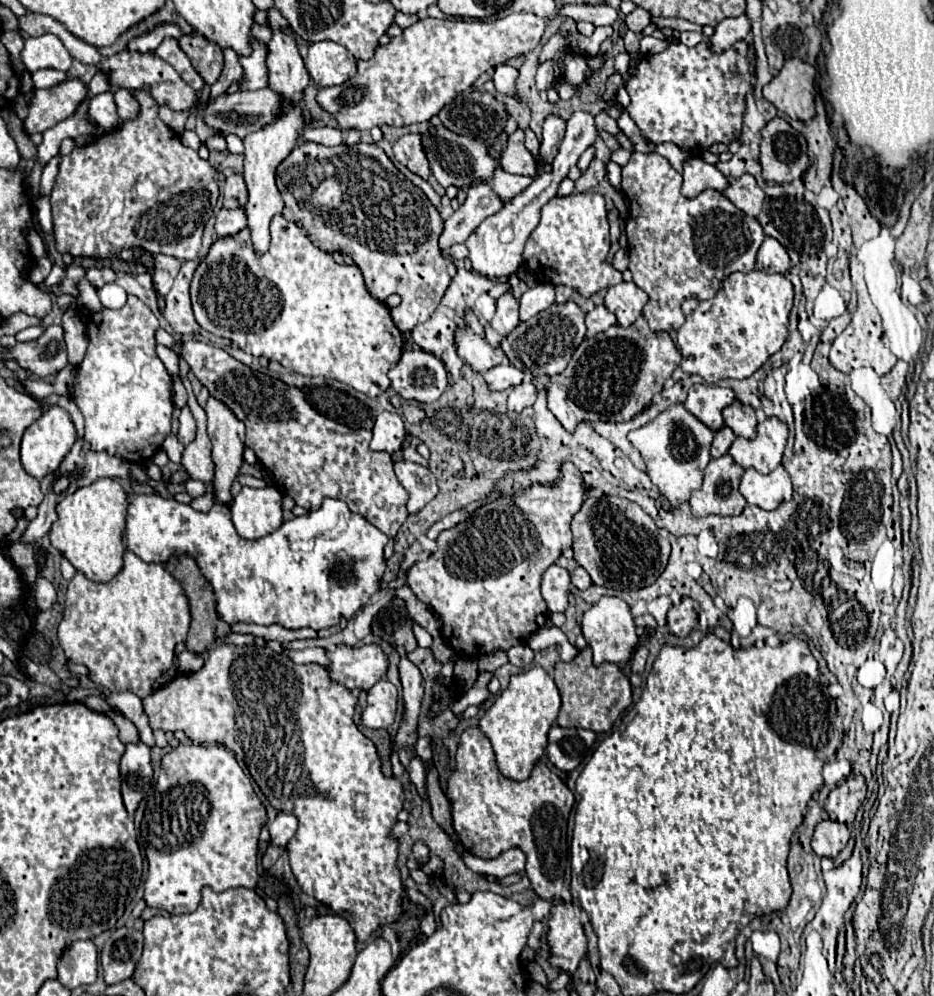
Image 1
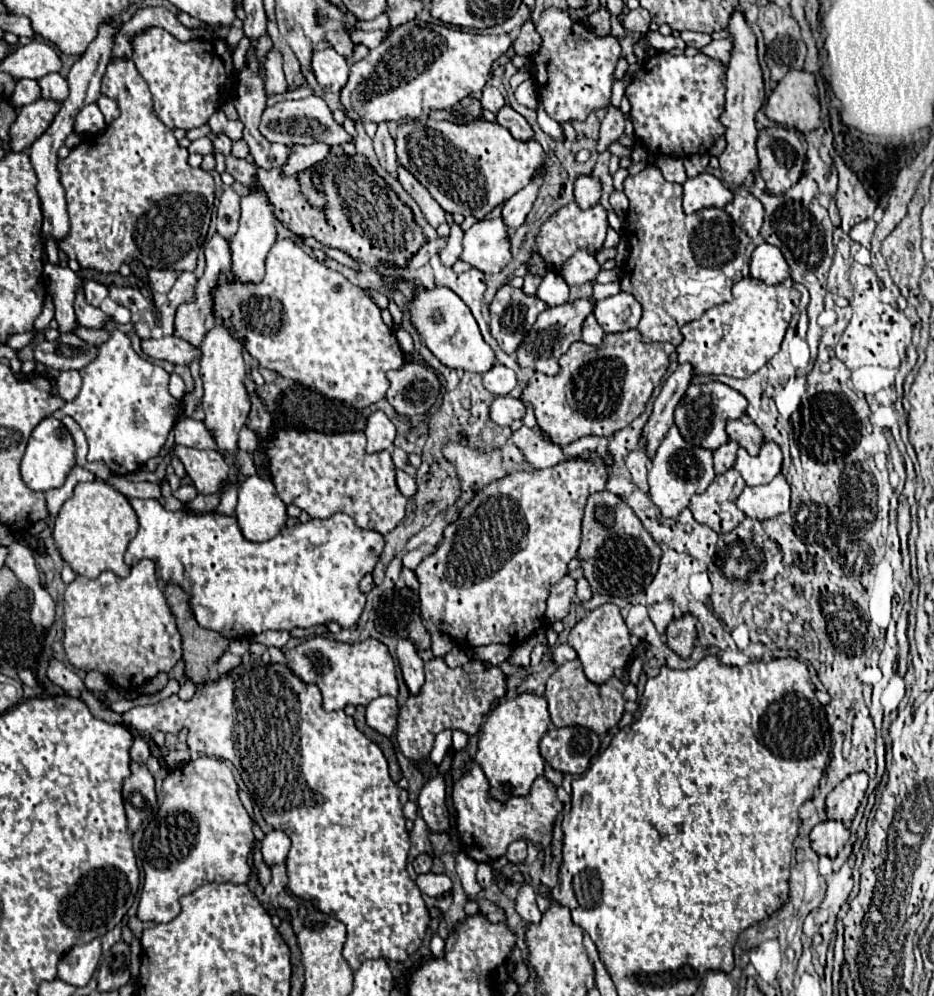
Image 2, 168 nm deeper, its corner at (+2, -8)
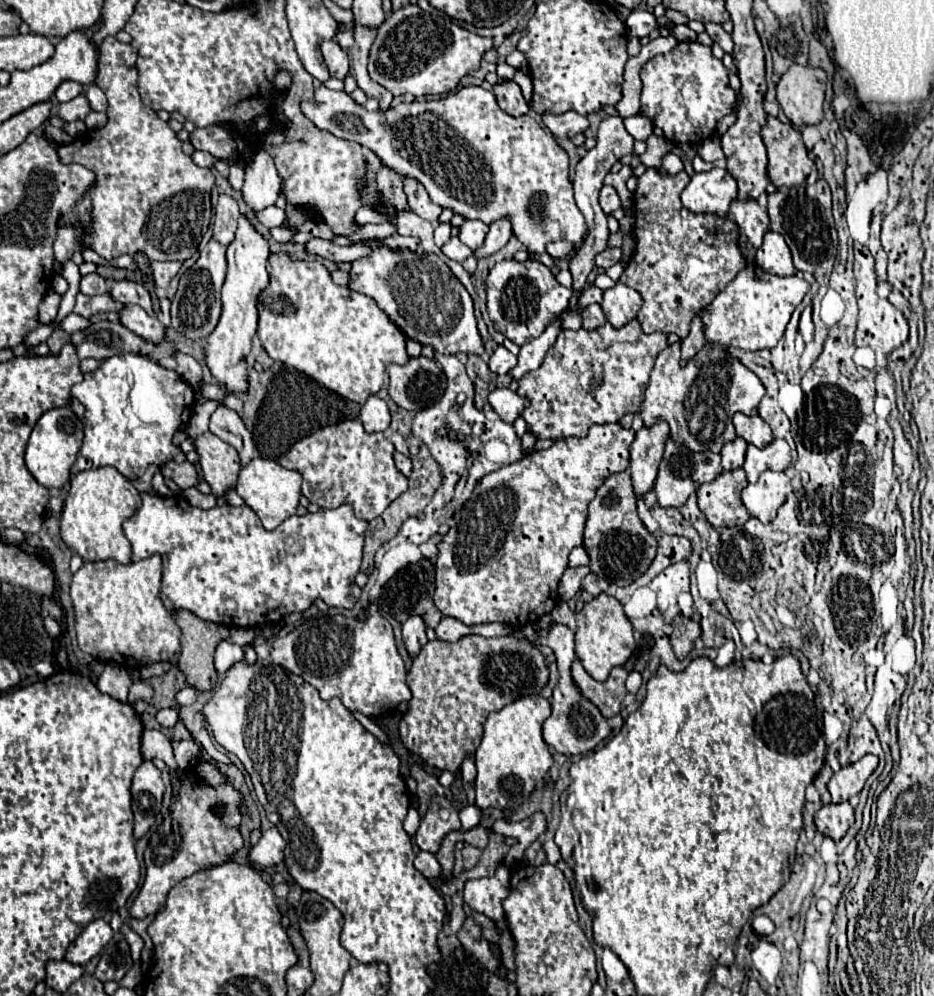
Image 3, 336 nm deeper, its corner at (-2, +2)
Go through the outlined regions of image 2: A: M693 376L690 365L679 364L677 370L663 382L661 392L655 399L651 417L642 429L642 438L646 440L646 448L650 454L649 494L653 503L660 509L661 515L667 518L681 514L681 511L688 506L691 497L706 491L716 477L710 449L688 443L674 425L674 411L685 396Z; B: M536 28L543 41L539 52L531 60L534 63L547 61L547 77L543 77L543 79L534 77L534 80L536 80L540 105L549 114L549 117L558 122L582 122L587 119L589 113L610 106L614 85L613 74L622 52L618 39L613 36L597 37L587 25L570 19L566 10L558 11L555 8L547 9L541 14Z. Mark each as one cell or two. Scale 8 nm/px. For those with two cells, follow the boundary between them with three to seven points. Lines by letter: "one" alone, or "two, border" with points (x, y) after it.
A: two, border (673, 425), (667, 430), (656, 449), (650, 454)
B: one

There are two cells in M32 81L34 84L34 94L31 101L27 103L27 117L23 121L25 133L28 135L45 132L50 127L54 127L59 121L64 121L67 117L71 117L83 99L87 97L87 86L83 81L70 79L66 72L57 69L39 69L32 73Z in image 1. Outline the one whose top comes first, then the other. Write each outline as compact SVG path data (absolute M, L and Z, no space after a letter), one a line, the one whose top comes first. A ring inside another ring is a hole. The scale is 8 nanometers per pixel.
M39 69L39 71L32 73L34 88L37 89L55 87L63 83L67 78L66 72L57 69Z
M67 78L60 85L47 89L34 88L33 97L26 106L29 113L23 121L25 133L43 134L59 121L71 117L87 97L87 91L86 84L78 78Z

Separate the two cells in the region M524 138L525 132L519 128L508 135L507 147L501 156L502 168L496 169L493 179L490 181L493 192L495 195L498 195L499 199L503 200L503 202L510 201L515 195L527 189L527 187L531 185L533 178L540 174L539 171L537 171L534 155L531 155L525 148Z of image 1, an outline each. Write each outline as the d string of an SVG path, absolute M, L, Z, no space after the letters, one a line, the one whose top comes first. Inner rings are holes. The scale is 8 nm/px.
M516 129L507 137L507 147L501 156L501 166L506 173L523 175L526 177L537 177L537 164L534 155L525 148L525 132Z
M499 168L494 172L490 185L495 195L498 195L503 202L507 202L524 189L527 189L532 181L532 177L506 173L506 171L503 171L503 168Z

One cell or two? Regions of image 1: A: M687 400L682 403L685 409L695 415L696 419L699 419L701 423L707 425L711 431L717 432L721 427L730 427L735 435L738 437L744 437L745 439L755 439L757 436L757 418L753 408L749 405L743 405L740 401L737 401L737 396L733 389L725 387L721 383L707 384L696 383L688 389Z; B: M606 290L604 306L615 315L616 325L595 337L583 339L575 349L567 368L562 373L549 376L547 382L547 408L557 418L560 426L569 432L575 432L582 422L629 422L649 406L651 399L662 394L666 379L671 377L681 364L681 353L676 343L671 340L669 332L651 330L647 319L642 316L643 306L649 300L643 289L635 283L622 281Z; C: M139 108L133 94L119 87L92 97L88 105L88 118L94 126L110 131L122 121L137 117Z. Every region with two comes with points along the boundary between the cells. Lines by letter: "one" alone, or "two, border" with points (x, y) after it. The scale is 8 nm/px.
A: two, border (736, 400), (721, 412), (724, 425)
B: two, border (641, 316), (625, 327), (616, 324)
C: two, border (113, 91), (112, 98), (116, 111), (122, 120)

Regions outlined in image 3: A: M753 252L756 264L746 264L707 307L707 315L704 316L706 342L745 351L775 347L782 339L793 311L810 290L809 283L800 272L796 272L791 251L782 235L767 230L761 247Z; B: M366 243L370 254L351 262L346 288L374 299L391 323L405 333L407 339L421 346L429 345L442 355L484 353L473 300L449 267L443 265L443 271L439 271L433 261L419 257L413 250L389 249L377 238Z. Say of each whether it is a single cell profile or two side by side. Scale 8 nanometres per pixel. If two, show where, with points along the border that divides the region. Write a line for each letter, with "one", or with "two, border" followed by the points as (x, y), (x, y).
A: two, border (755, 264), (773, 274), (789, 275), (795, 271)
B: one

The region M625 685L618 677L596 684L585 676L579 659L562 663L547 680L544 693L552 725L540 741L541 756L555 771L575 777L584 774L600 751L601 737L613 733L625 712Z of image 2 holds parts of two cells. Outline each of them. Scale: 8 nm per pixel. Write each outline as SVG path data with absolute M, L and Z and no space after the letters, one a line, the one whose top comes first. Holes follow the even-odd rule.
M579 659L562 663L547 680L544 693L548 701L548 709L552 725L562 729L565 727L583 727L591 729L597 736L603 737L613 733L625 712L625 685L618 677L611 677L606 683L596 684L585 676Z
M553 725L540 741L541 756L551 765L555 771L561 771L564 775L573 775L575 777L584 774L590 767L593 757L600 751L601 737L597 736L591 729L583 727L565 727L559 729Z

